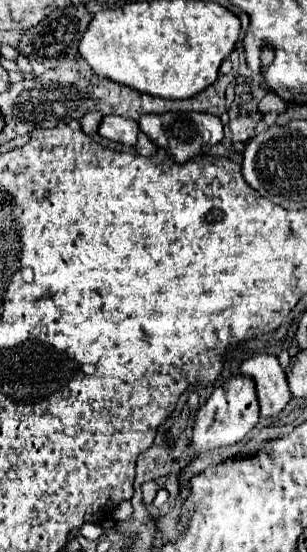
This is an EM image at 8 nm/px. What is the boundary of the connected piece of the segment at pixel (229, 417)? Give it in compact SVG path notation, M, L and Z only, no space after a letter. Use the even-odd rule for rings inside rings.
M232 376L224 384L220 384L212 396L200 406L194 414L194 426L192 426L192 440L188 444L190 448L190 460L210 448L220 448L220 446L230 446L240 440L256 426L258 422L258 398L254 384L248 376Z

